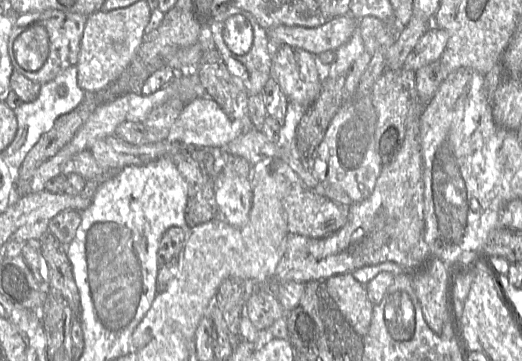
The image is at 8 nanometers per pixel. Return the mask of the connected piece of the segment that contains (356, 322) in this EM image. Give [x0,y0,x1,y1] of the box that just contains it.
[326,273,374,336]

